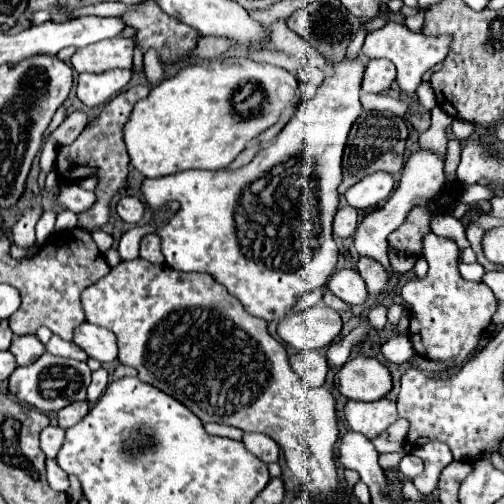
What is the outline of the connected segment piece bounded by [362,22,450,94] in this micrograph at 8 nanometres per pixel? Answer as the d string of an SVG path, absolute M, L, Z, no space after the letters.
M388 22L384 28L374 30L366 36L364 48L362 52L368 58L386 58L390 60L396 70L398 70L398 86L402 92L416 92L416 88L422 82L422 76L426 70L430 70L432 66L440 64L446 54L450 52L450 38L448 36L424 36L420 32L412 32L408 30L404 24L398 22Z

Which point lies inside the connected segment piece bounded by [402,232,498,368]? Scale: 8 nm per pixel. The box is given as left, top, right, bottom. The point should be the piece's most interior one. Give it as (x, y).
(448, 314)

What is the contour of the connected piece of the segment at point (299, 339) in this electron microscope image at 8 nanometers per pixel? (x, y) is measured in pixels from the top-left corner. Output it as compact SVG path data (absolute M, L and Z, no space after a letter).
M322 304L298 314L288 314L276 328L278 336L296 350L318 350L330 346L340 330L340 314Z

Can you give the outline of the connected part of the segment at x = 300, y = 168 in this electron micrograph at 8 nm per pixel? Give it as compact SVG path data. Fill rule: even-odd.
M358 56L358 58L342 58L340 62L334 64L334 72L332 76L328 76L320 88L316 90L316 94L312 98L304 98L298 108L294 110L294 116L286 122L286 126L280 130L280 134L270 142L266 144L250 164L238 168L238 170L216 170L216 172L208 172L208 170L184 170L184 172L178 172L178 174L170 174L170 176L164 176L164 178L146 178L144 184L142 184L142 194L146 198L146 202L150 204L150 208L154 210L154 214L160 212L160 208L170 202L170 200L178 200L180 202L180 210L178 214L170 216L168 222L164 222L158 230L160 238L162 238L162 250L164 250L164 256L166 256L166 264L170 268L176 268L180 272L206 272L210 274L216 282L220 282L232 296L236 296L240 300L240 304L244 306L244 310L252 316L258 316L258 318L264 318L266 322L270 320L280 320L284 318L290 308L308 292L316 290L316 288L322 288L328 284L330 276L334 274L336 270L336 262L338 262L338 246L332 238L332 220L334 220L334 214L338 210L338 186L342 182L342 152L344 152L344 146L346 146L346 138L348 138L348 132L354 124L354 120L360 116L362 112L362 104L360 104L360 82L362 82L362 76L364 76L364 68L366 68L366 62L368 58L366 56ZM312 162L314 162L314 176L316 176L316 194L318 198L312 198Z

